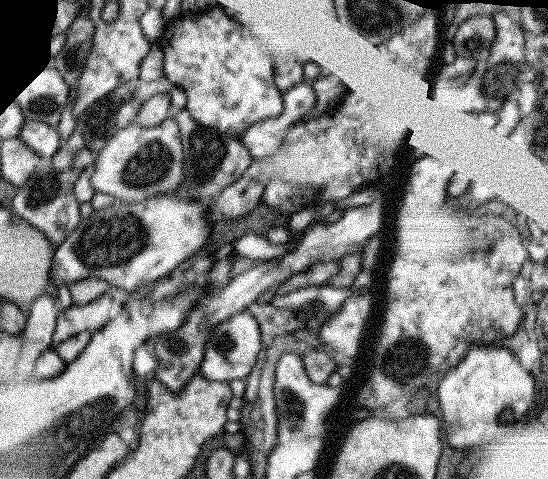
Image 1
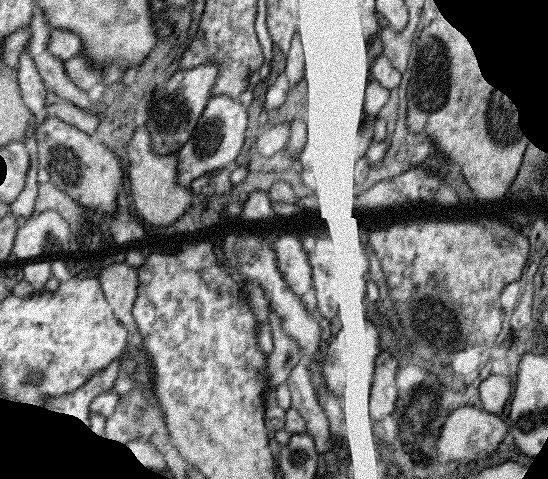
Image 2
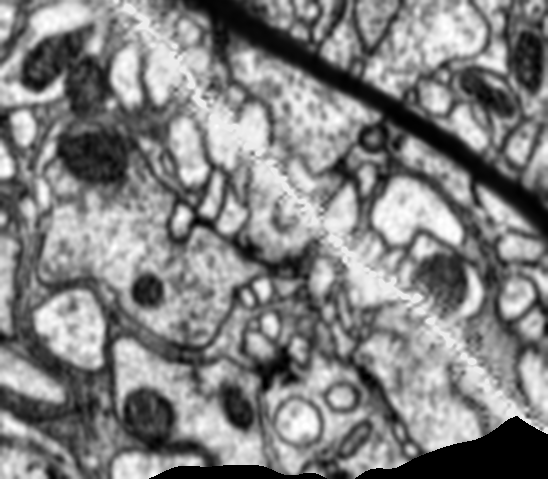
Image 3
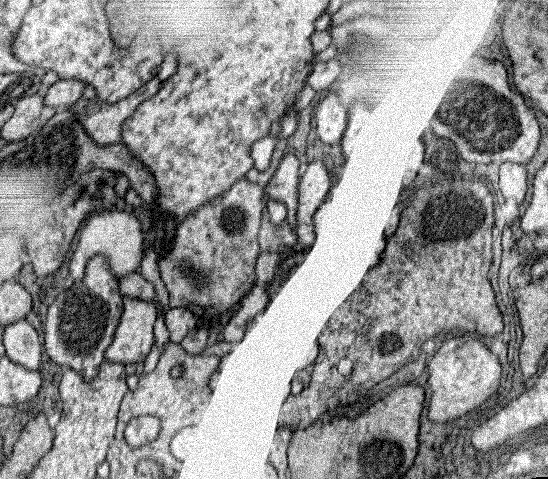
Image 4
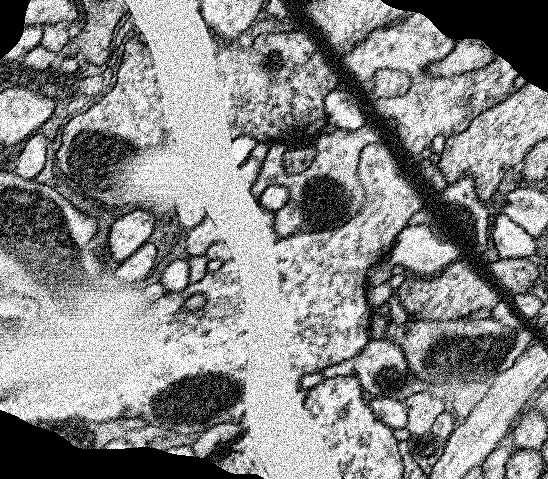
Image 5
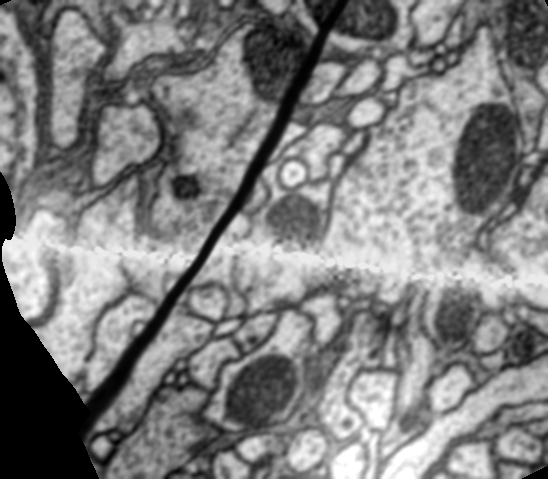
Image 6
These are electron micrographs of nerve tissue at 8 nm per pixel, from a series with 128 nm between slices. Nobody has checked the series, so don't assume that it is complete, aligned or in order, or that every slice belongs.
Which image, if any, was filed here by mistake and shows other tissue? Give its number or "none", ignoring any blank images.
none

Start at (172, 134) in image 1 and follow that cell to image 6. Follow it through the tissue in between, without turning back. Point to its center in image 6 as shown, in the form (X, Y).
(490, 333)

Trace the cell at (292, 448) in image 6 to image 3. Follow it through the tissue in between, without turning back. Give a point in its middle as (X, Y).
(513, 248)

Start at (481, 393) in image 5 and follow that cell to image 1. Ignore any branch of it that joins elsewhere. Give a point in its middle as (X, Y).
(43, 141)

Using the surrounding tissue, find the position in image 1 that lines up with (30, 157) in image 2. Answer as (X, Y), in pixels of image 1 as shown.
(70, 230)

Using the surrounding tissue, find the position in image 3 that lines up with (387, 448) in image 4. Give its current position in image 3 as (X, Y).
(147, 401)

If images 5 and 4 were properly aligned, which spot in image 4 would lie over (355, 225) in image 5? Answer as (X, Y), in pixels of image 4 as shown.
(190, 220)

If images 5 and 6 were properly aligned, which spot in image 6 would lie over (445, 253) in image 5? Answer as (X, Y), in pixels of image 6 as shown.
(327, 345)

